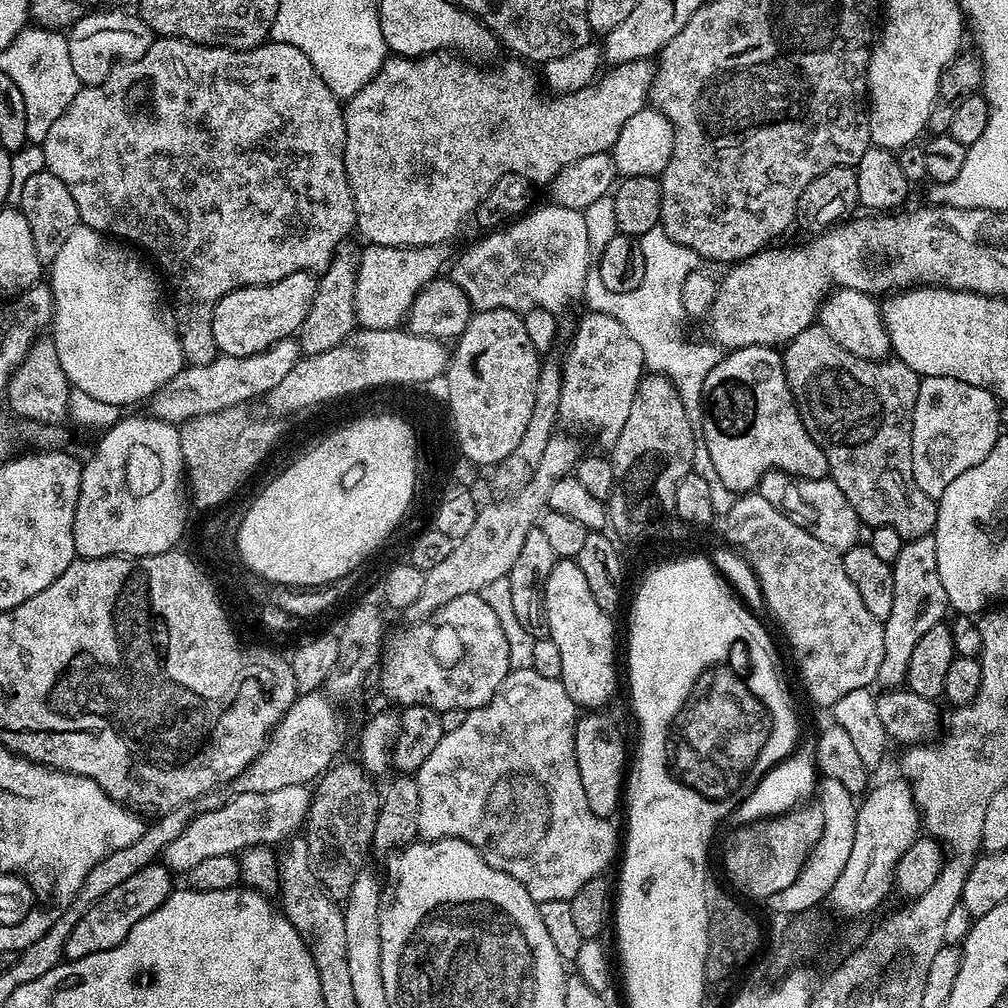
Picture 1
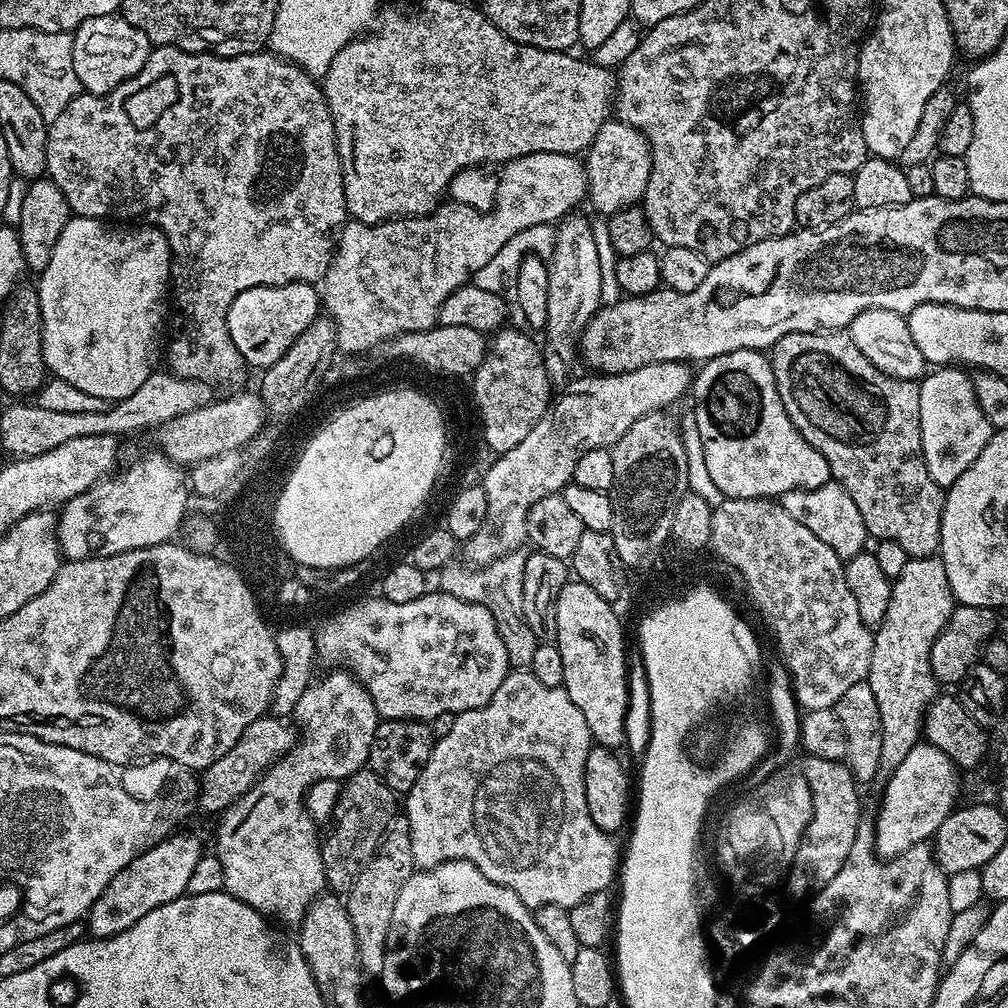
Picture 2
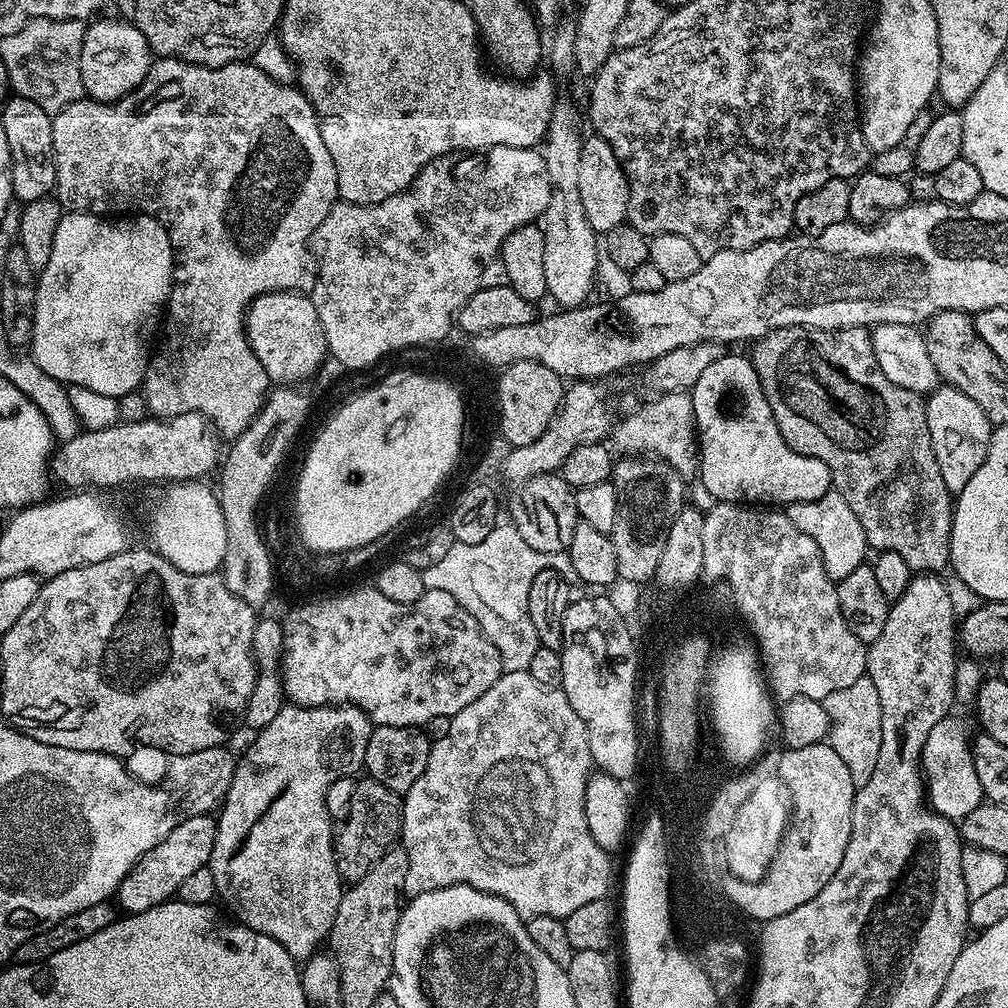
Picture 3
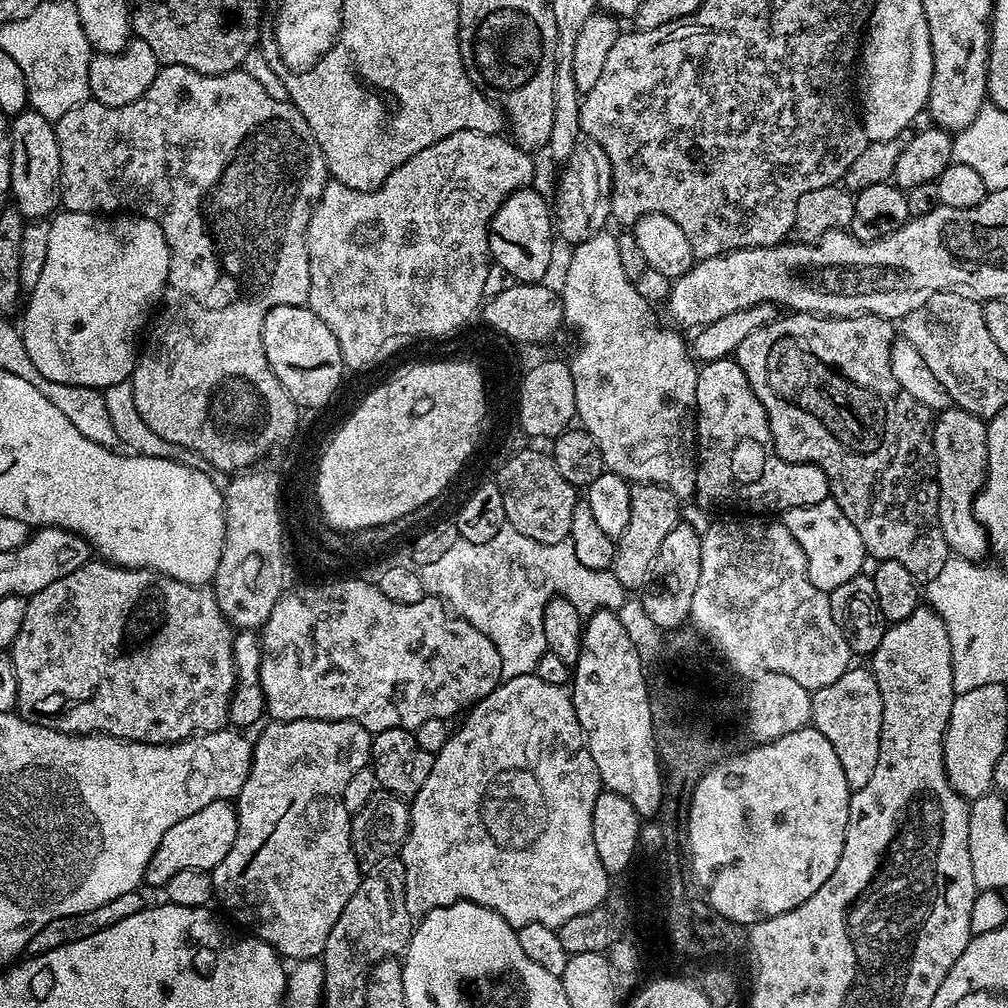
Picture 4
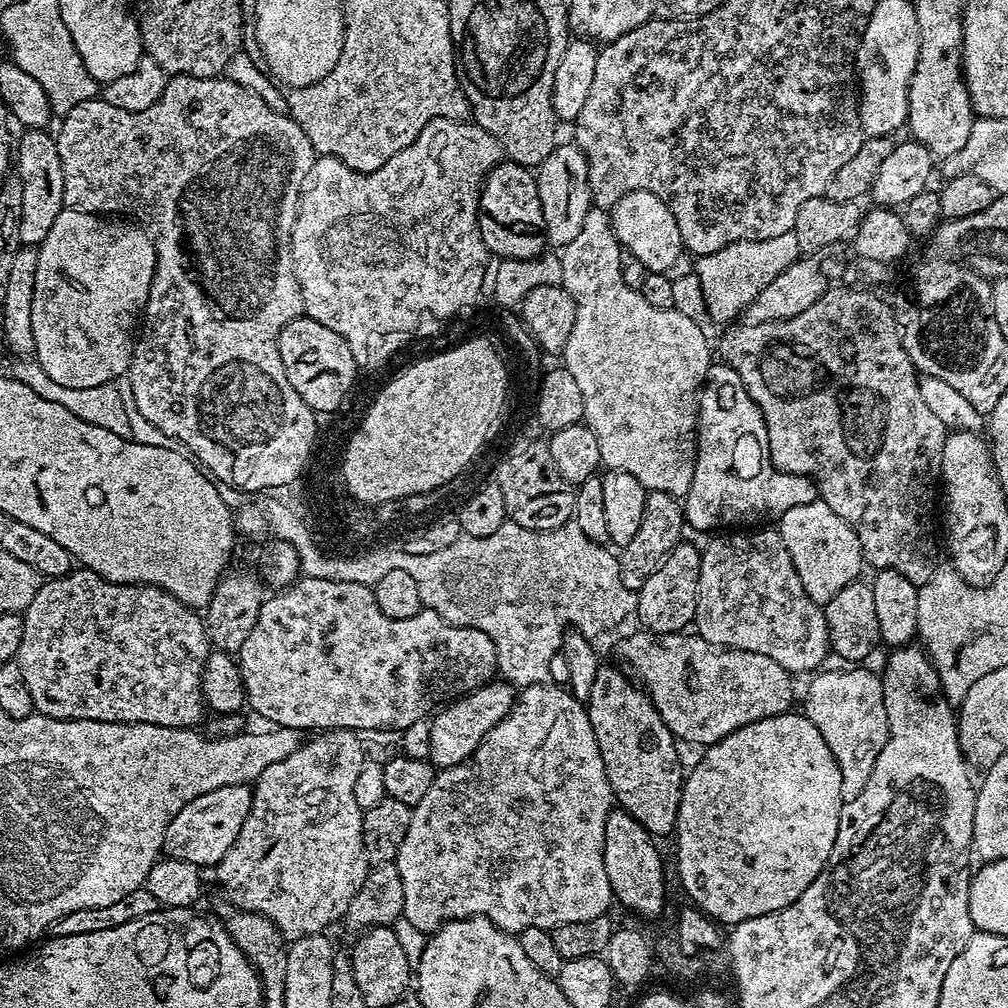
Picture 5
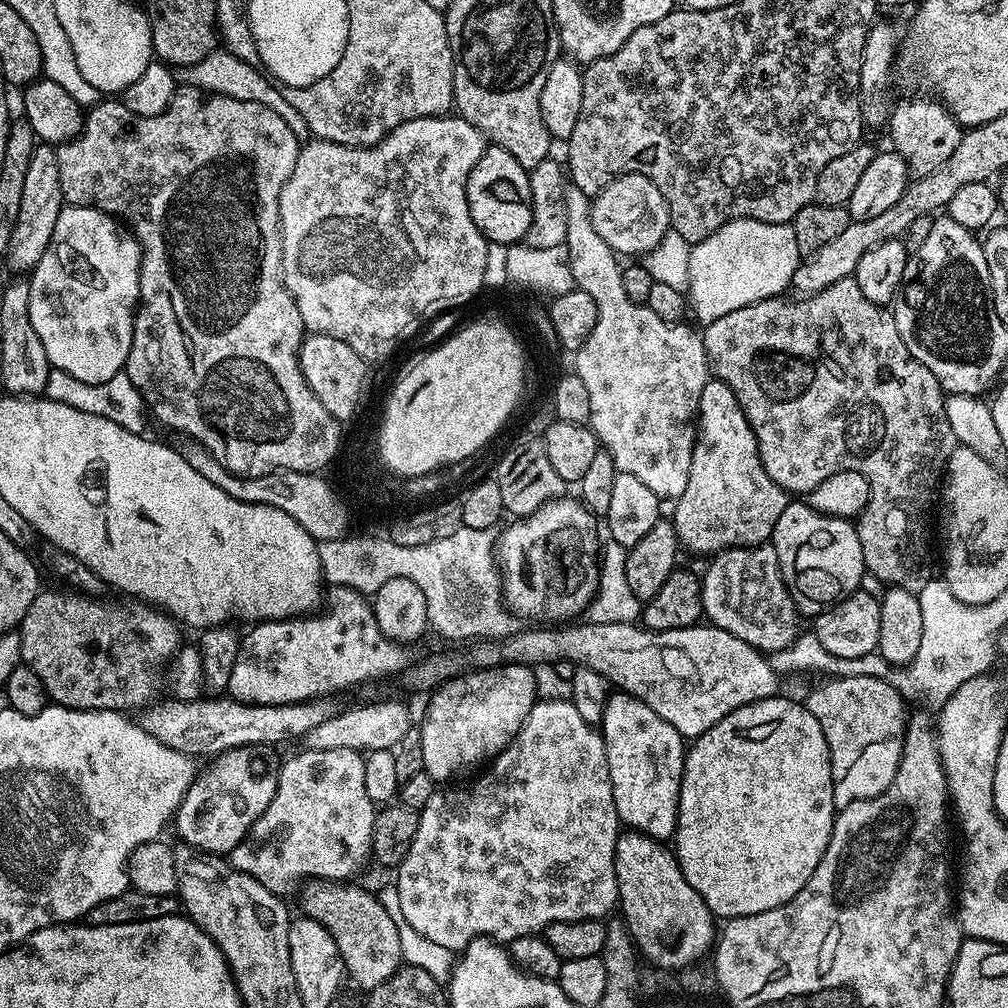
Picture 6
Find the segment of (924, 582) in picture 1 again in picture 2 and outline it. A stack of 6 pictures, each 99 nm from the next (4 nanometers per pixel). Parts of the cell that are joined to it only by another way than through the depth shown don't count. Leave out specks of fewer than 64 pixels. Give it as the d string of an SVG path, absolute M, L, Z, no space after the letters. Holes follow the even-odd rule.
M939 555L913 556L902 566L902 574L892 580L890 607L886 610L886 618L882 618L879 628L872 637L872 657L866 683L874 690L874 702L878 702L878 714L882 726L882 750L880 751L880 772L890 774L910 754L916 744L921 743L925 731L925 712L929 704L938 695L938 685L930 666L930 650L934 646L934 638L946 626L950 618L954 601L952 591L946 578L946 566Z

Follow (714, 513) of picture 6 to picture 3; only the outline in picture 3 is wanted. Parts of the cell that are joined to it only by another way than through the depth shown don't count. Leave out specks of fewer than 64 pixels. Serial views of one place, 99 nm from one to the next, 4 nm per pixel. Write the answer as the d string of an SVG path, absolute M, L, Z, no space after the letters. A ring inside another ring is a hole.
M725 354L718 358L718 362L713 362L702 373L702 378L698 378L690 395L700 449L698 480L706 486L706 490L710 490L710 494L714 494L716 501L745 506L787 506L798 502L814 502L833 491L832 475L826 462L818 462L818 458L798 454L786 446L772 417L770 402L766 402L762 382L758 382L758 374L747 355Z

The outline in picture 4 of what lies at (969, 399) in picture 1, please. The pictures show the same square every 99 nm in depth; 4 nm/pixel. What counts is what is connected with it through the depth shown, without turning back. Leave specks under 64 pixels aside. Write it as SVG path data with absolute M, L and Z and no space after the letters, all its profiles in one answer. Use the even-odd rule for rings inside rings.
M949 406L943 413L937 415L934 420L934 439L936 442L936 473L938 474L938 486L940 497L938 498L938 518L944 527L944 537L950 545L951 551L958 554L963 560L973 562L983 561L986 556L986 537L984 527L976 521L974 514L974 502L977 491L984 487L986 475L986 428L978 422L977 417L970 416L966 410Z

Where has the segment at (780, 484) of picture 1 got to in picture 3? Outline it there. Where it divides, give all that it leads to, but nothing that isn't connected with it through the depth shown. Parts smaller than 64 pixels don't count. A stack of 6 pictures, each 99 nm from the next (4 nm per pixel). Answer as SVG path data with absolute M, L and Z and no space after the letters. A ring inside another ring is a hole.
M833 490L814 502L787 505L786 515L790 518L790 522L794 522L794 526L798 526L798 530L802 530L802 534L814 538L830 579L838 582L846 578L846 574L858 570L860 564L865 563L867 556L864 555L869 555L870 552L868 539L862 530L862 522L858 522L854 510L850 510L850 502L846 502L842 494Z

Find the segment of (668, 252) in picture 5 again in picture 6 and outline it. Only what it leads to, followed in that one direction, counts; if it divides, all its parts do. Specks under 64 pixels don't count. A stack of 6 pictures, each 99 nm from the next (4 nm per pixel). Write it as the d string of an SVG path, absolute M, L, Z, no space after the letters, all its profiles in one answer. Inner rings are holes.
M637 172L620 176L614 182L610 182L610 186L603 188L597 196L591 197L591 201L594 230L598 230L602 242L606 242L606 246L610 246L612 251L621 257L637 256L637 258L643 258L647 256L658 247L664 235L670 230L668 203L662 198L658 186L654 186L654 182L650 182L650 178Z

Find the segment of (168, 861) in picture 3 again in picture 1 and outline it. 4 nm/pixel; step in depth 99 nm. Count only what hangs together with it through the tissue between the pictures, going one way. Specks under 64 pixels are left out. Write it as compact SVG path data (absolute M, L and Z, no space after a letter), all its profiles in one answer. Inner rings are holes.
M156 866L145 867L114 886L109 892L97 895L91 901L88 912L70 930L70 936L65 942L63 959L70 961L86 958L90 954L110 950L123 942L134 925L142 922L146 914L158 910L158 906L162 906L162 902L173 891L174 885L168 881L169 873L164 872L159 872Z

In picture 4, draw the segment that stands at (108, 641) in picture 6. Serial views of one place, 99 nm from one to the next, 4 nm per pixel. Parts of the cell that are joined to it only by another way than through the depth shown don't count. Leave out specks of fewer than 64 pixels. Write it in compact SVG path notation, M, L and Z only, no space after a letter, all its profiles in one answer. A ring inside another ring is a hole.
M92 558L89 559L88 563L78 566L78 570L74 570L74 574L66 574L66 578L58 578L54 582L50 582L50 586L46 586L42 590L35 592L33 596L27 597L27 601L26 618L22 618L22 630L18 630L18 634L14 638L10 649L12 661L14 662L14 674L18 674L18 702L16 703L16 712L26 722L37 724L38 726L46 726L50 730L68 732L71 736L99 734L102 736L113 736L119 740L142 742L143 744L173 744L179 740L187 740L188 737L197 735L197 733L221 731L228 724L228 707L230 706L232 691L236 685L236 671L234 670L234 660L232 658L232 637L234 635L234 629L222 614L222 610L218 610L216 593L212 591L211 587L187 584L178 578L170 578L161 572L153 572L151 568L119 568L116 564L109 564L99 558Z

